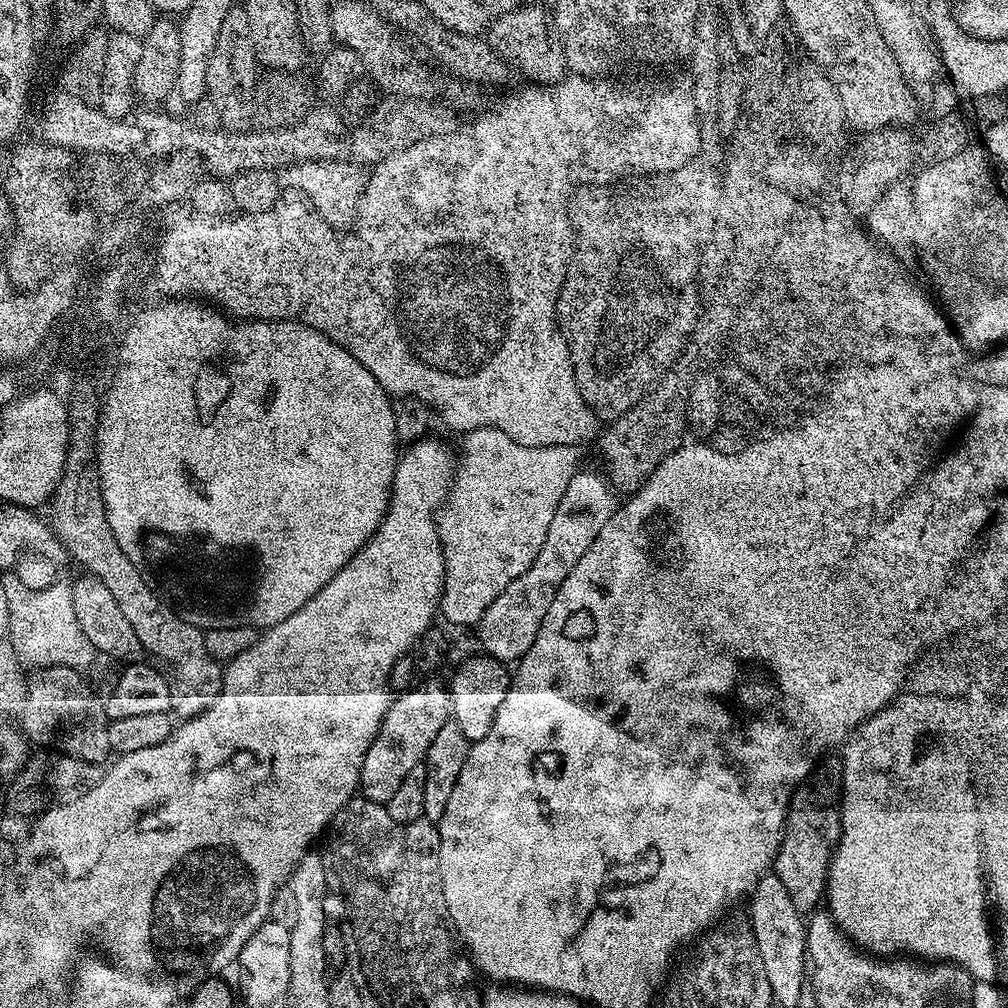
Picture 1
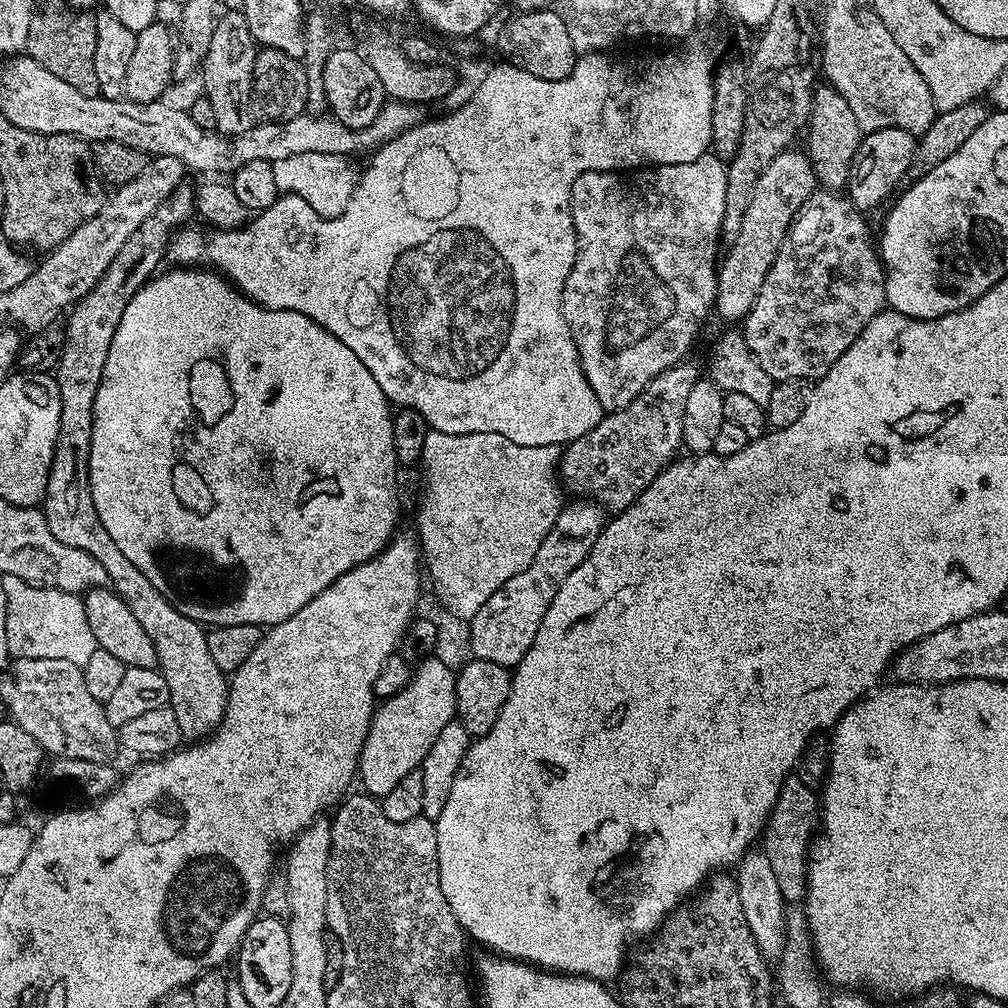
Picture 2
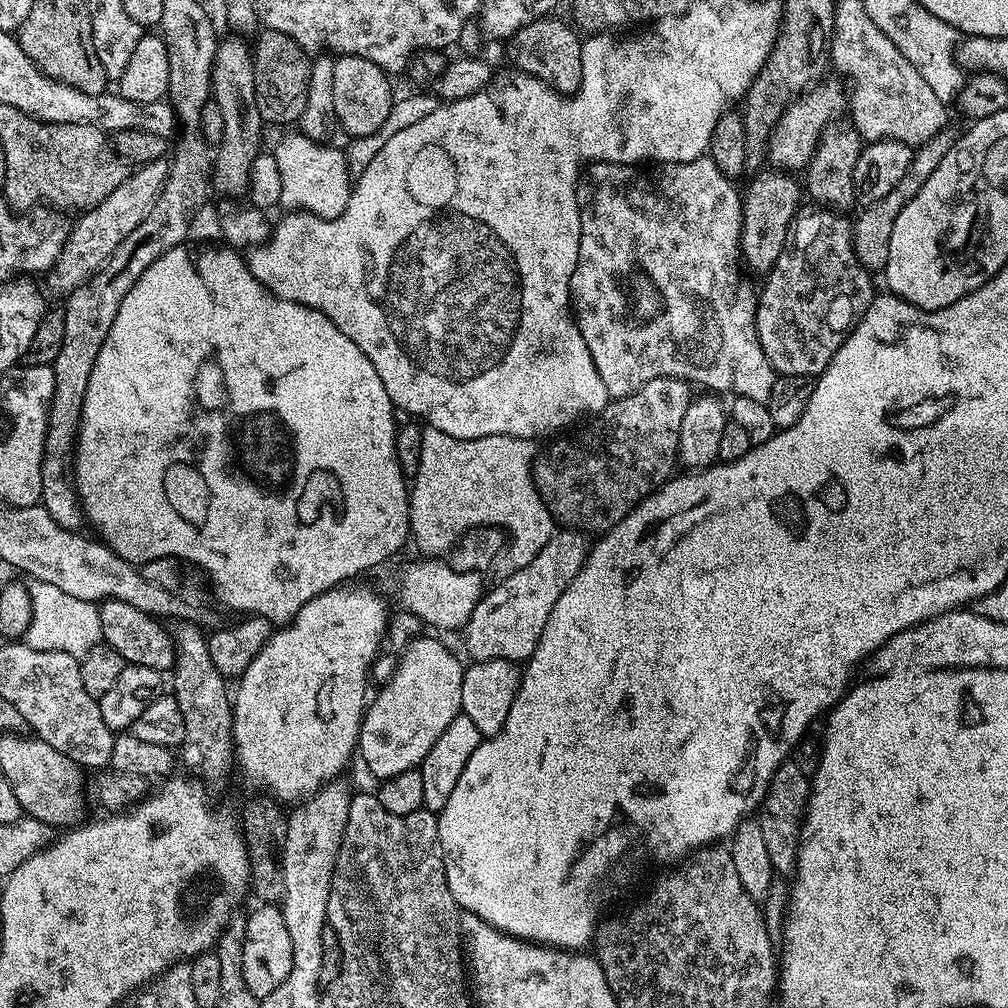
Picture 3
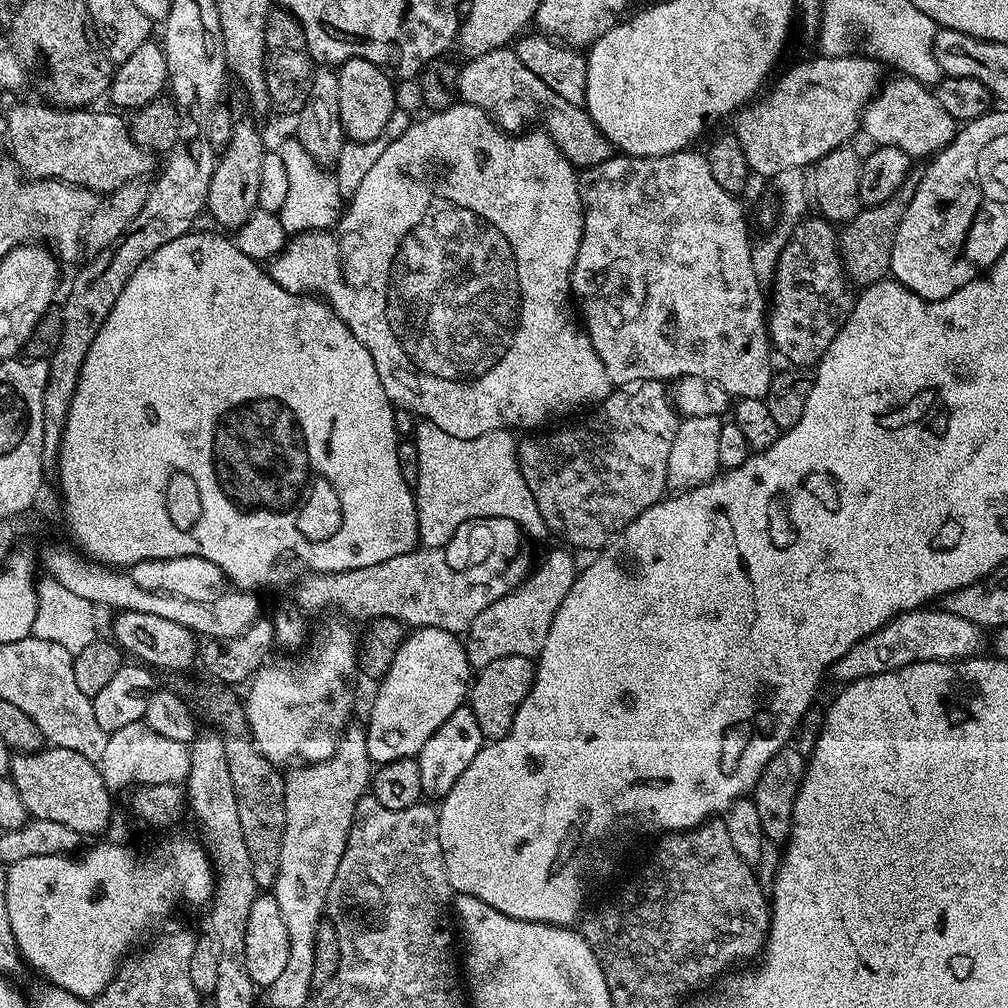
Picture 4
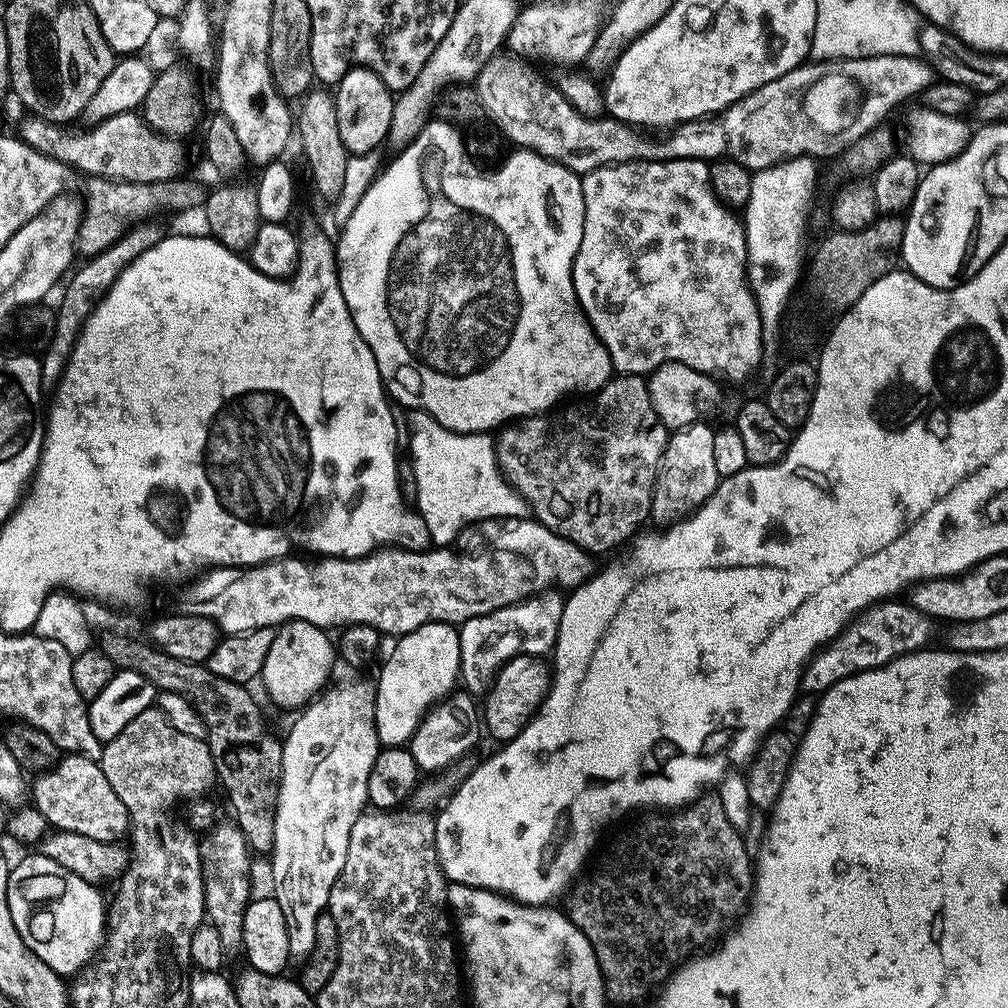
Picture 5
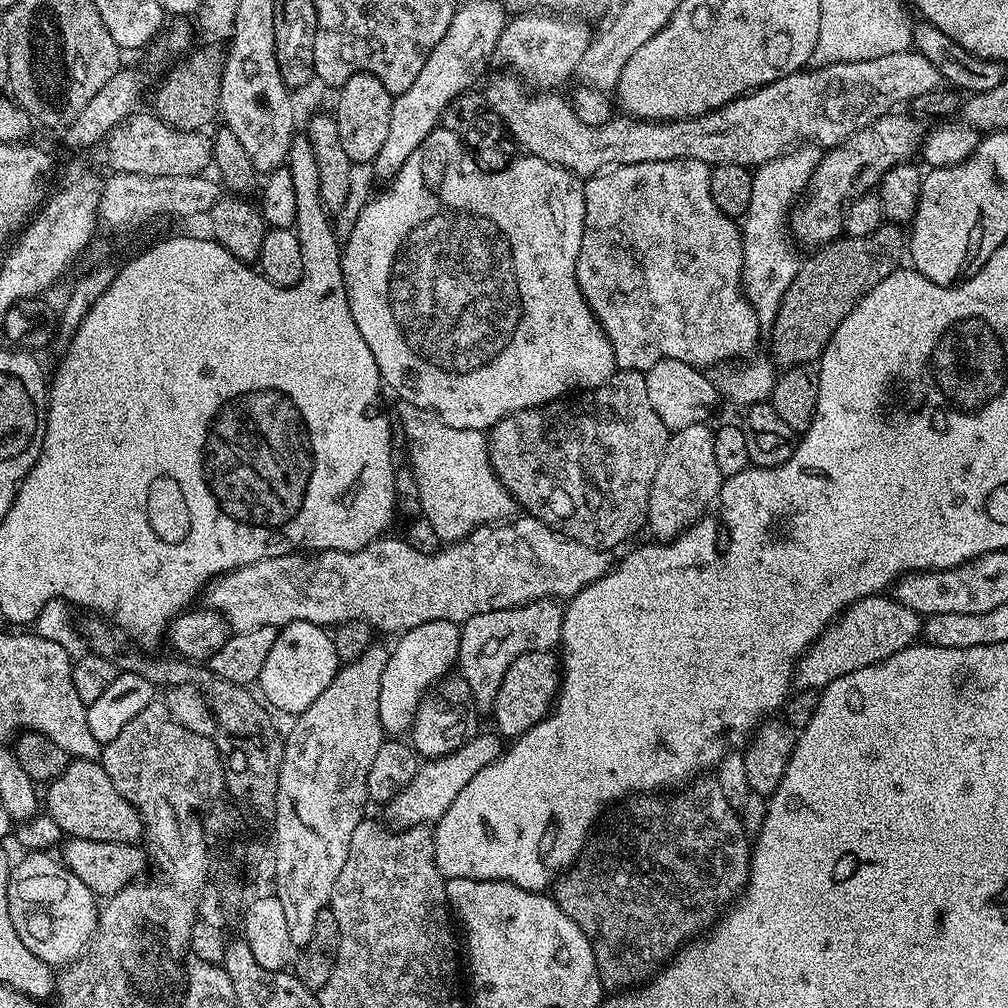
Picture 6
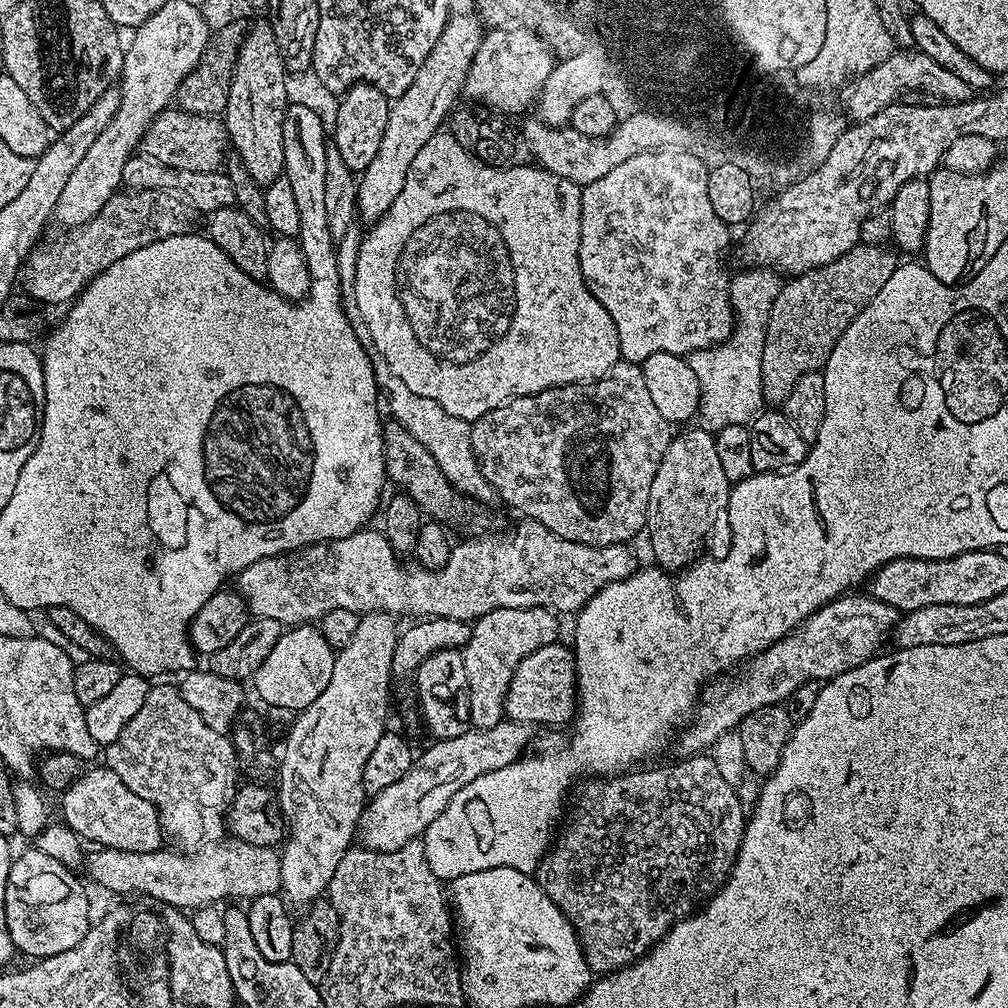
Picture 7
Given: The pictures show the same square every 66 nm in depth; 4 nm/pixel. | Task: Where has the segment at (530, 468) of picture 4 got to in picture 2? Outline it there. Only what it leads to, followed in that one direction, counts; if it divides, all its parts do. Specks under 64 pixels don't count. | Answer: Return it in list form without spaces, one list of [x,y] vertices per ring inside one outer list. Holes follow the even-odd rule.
[[[681,362],[674,365],[670,370],[658,374],[658,378],[651,380],[630,402],[630,406],[620,408],[617,412],[604,415],[590,430],[590,434],[582,434],[573,444],[563,449],[560,466],[558,469],[559,479],[563,487],[573,492],[573,497],[587,498],[589,501],[600,505],[605,513],[615,514],[626,510],[641,494],[658,478],[662,469],[667,468],[673,460],[677,459],[683,445],[683,418],[685,417],[686,398],[694,384],[702,379],[702,368],[696,364]]]

